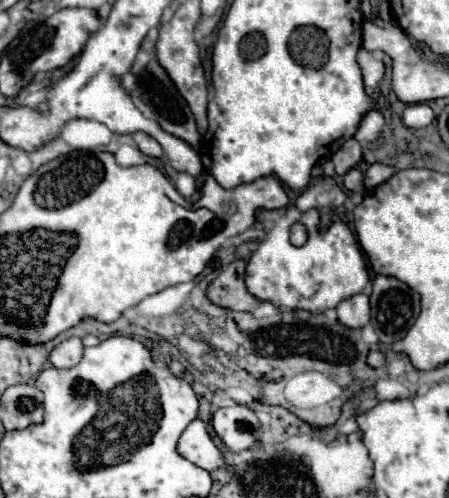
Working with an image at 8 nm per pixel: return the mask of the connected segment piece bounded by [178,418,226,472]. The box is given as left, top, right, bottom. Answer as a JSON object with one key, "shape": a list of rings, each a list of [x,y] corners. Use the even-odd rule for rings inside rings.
{"shape":[[[196,418],[194,422],[188,424],[188,428],[182,432],[178,440],[178,452],[194,462],[196,466],[212,472],[218,470],[226,464],[222,450],[212,442],[212,436],[208,434],[208,426]]]}

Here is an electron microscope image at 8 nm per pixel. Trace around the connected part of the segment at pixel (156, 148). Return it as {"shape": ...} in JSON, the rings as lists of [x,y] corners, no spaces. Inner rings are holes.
{"shape":[[[134,132],[132,138],[134,138],[136,146],[138,146],[144,154],[154,156],[154,158],[160,158],[160,156],[162,156],[162,146],[160,146],[152,136],[148,136],[148,134],[144,134],[144,132]]]}

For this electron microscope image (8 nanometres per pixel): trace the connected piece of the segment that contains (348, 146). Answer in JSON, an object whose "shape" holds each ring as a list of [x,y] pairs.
{"shape":[[[350,138],[342,144],[342,148],[332,156],[332,162],[336,166],[336,174],[344,176],[350,168],[354,168],[362,158],[362,148],[358,144],[358,140]]]}

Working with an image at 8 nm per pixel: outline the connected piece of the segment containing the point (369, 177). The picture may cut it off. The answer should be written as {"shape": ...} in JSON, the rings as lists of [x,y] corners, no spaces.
{"shape":[[[372,164],[366,170],[366,188],[376,188],[380,184],[384,184],[390,176],[394,174],[394,168],[384,166],[384,164]]]}

